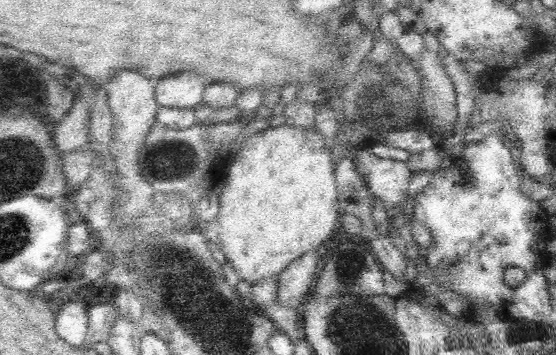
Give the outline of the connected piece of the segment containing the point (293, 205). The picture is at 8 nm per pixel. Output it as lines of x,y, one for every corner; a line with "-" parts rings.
291,124
269,126
265,130
261,130
246,139
242,139
233,152
223,179
219,182
217,194
218,213
215,215
213,221
207,222
205,231
201,232
207,238
208,242
213,242
218,245
224,253
226,261
231,264
229,268
235,270
241,280
247,281
247,283
251,285
253,282
278,276
283,273
297,257
301,257
301,255
305,255
305,253
309,253
310,251
315,252
318,247
324,245
324,242
331,237
334,228
338,226
337,217
339,217
339,214
342,214
340,204
338,203
337,186
335,186
331,151
325,146
323,134
321,134
319,130
313,130
313,128
301,128

